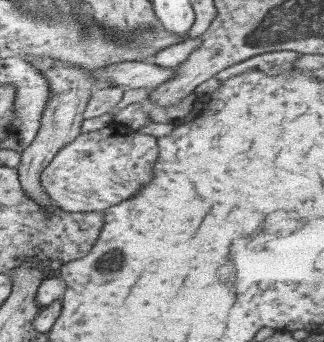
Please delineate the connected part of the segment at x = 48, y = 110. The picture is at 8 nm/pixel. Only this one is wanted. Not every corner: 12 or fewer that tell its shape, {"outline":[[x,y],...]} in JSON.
{"outline":[[22,56],[48,81],[40,128],[16,167],[22,190],[50,216],[42,171],[80,134],[92,69]]}

